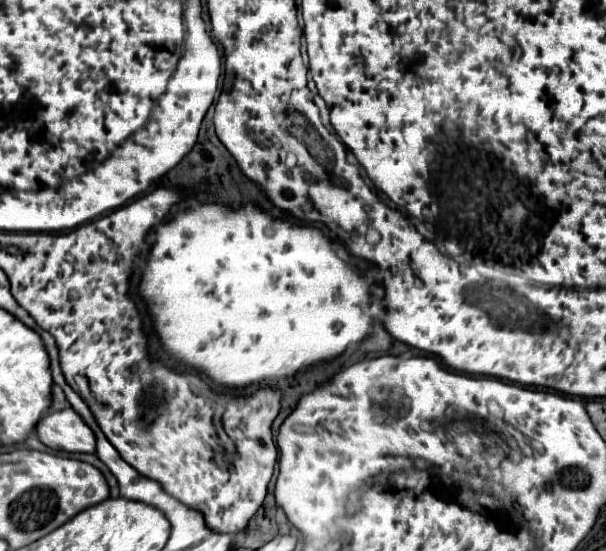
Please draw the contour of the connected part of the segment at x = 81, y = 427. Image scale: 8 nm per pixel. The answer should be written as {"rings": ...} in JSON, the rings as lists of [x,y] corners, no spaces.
{"rings":[[[71,408],[53,412],[37,422],[37,436],[39,440],[53,448],[65,452],[95,452],[95,438],[89,426],[77,416]]]}

